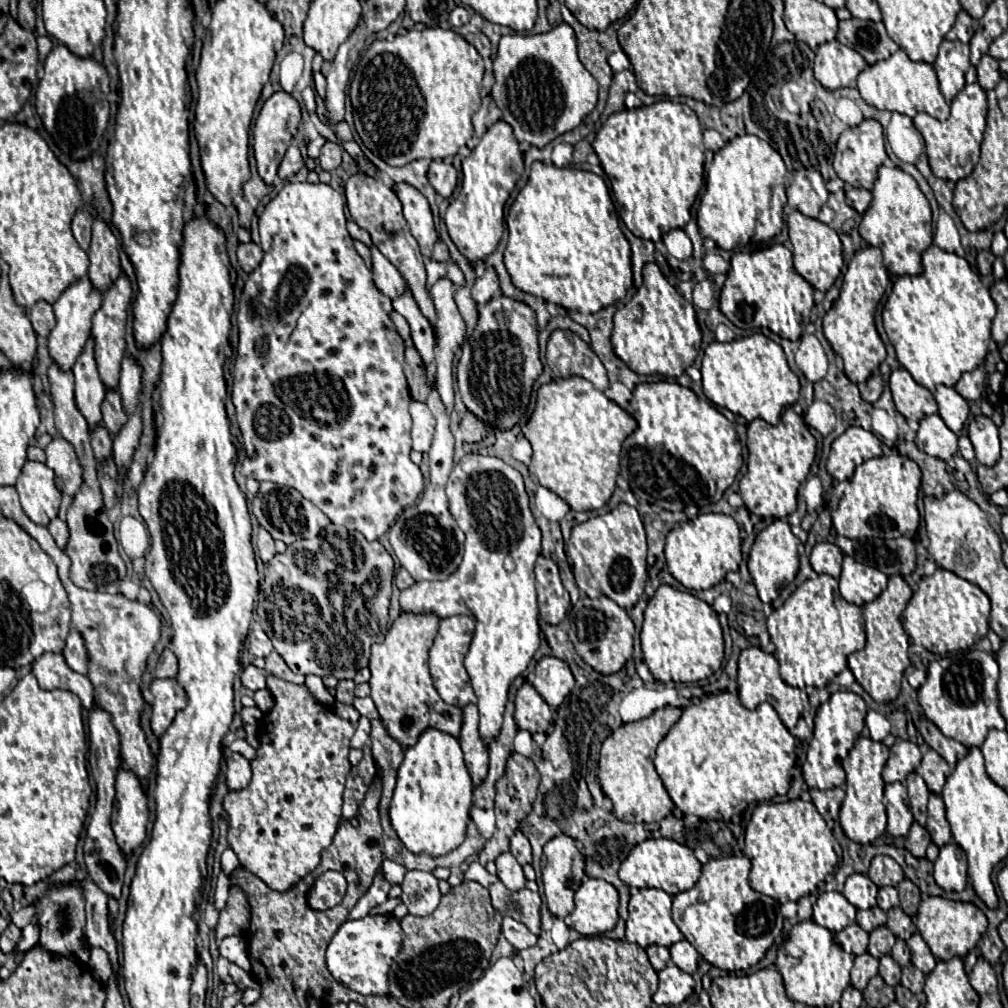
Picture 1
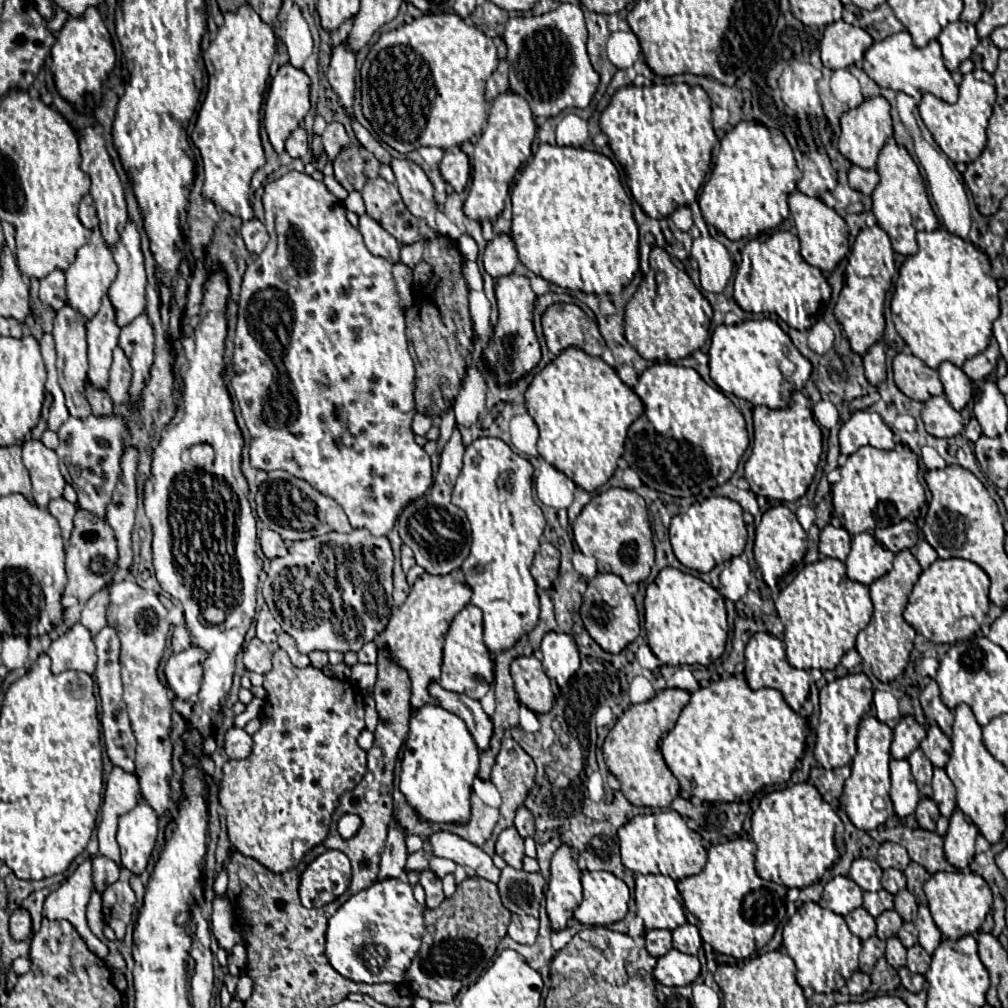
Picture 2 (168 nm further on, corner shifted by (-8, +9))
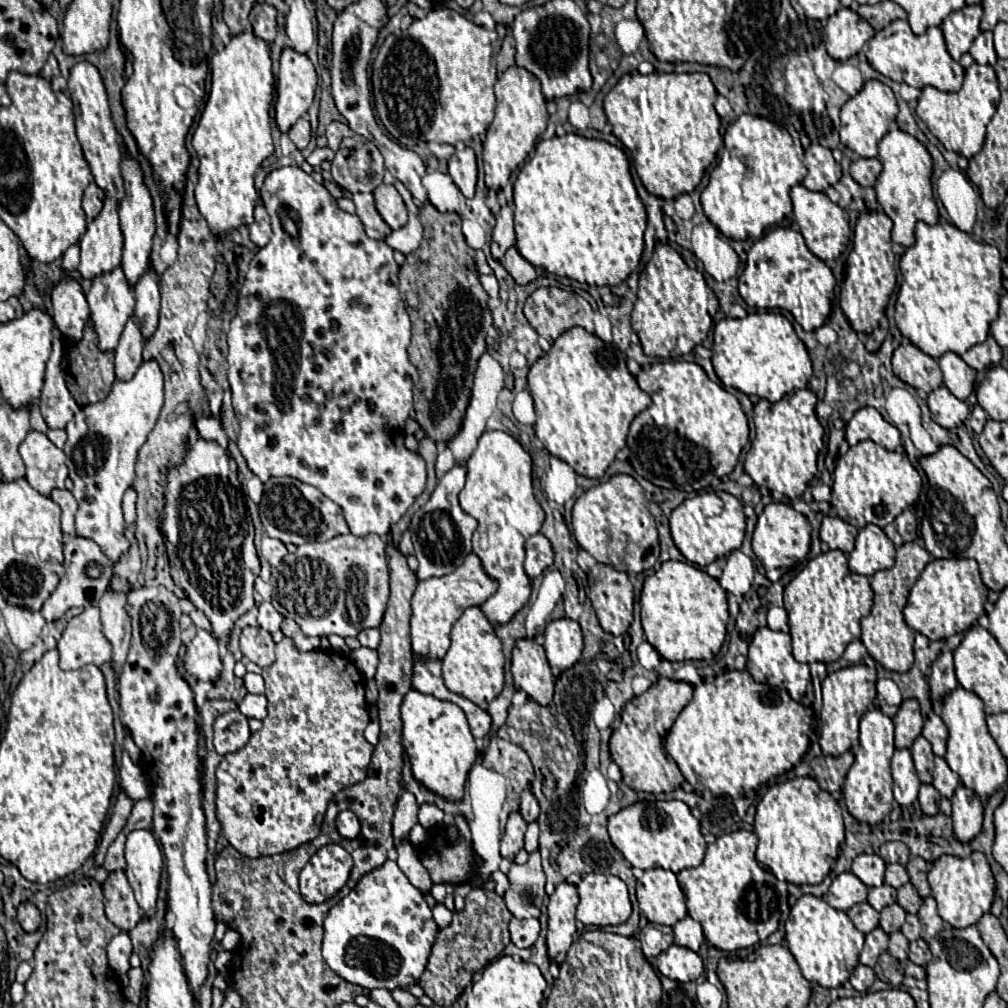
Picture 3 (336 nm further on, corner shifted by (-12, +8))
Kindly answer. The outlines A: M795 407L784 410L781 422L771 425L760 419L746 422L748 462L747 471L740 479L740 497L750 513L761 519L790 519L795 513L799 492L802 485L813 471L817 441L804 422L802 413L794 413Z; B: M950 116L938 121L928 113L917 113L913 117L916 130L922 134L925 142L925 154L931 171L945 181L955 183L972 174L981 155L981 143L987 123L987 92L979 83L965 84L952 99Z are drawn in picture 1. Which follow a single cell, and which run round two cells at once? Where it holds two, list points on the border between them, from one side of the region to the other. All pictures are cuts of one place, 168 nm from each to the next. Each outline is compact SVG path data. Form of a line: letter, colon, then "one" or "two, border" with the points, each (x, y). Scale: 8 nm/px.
A: one
B: one

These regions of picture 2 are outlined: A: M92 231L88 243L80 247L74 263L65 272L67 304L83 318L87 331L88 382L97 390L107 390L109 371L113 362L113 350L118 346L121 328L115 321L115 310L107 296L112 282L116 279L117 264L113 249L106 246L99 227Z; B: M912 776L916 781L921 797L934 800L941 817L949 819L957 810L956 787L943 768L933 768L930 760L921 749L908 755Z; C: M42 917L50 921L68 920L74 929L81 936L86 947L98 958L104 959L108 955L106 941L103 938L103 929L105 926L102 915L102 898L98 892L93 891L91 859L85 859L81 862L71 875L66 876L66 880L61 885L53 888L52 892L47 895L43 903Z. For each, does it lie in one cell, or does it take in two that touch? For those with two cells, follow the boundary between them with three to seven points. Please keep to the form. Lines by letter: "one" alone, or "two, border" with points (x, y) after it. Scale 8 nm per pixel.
A: two, border (106, 295), (101, 299), (96, 312), (86, 323)
B: two, border (935, 768), (932, 771), (931, 778), (931, 799)
C: two, border (92, 890), (85, 911), (87, 925), (104, 941)

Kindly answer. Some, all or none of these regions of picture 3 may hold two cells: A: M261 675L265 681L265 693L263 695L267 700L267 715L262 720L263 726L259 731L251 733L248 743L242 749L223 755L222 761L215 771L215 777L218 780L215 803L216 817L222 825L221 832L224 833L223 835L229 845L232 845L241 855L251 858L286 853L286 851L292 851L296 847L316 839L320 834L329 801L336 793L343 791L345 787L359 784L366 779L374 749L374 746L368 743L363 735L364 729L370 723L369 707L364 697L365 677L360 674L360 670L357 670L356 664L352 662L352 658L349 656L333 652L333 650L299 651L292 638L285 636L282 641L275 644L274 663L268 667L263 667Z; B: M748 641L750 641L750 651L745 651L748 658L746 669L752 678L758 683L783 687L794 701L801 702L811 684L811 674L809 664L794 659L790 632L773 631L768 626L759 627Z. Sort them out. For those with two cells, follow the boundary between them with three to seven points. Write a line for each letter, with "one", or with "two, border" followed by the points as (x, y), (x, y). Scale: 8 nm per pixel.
A: one
B: one

